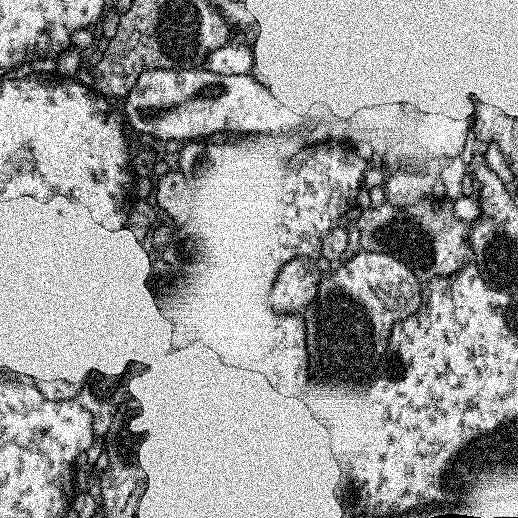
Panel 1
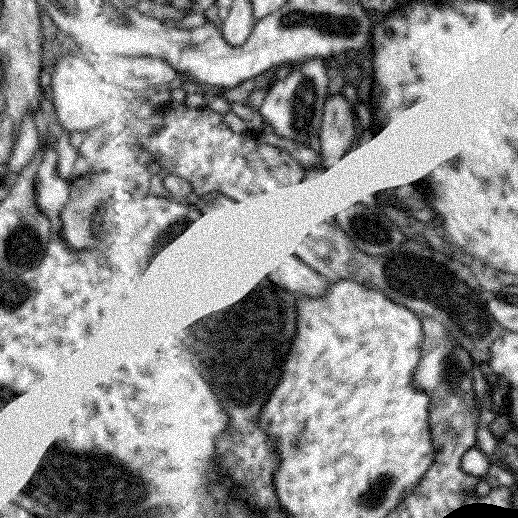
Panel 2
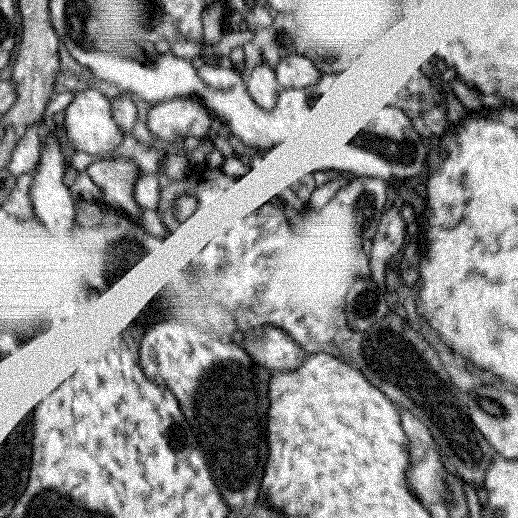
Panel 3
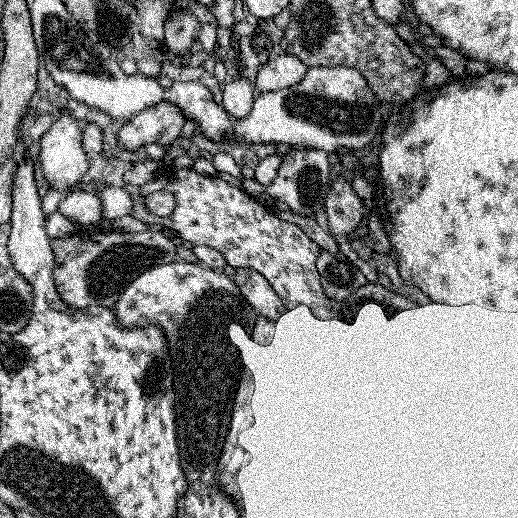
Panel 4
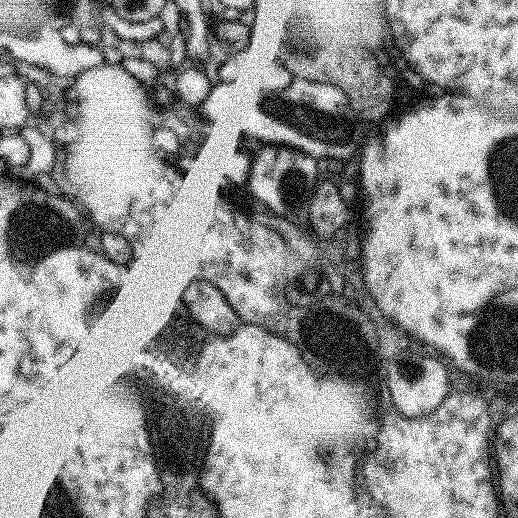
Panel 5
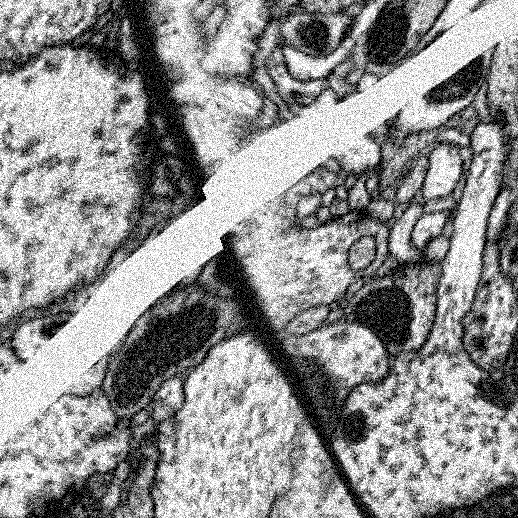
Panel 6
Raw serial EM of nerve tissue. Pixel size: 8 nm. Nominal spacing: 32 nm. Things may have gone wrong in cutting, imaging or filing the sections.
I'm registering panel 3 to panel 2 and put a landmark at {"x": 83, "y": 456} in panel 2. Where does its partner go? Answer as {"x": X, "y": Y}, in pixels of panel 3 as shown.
{"x": 94, "y": 513}

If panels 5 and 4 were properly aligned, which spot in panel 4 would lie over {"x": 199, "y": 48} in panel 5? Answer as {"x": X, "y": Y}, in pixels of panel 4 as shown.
{"x": 239, "y": 64}

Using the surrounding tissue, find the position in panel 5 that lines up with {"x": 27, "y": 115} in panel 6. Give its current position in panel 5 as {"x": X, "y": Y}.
{"x": 455, "y": 158}

